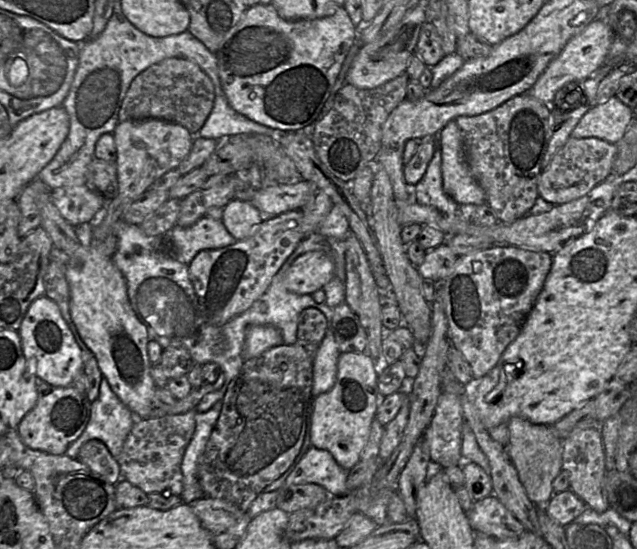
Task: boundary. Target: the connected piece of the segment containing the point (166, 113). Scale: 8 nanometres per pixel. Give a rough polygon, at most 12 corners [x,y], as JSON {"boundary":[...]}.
{"boundary":[[168,58],[133,79],[118,123],[158,119],[194,136],[214,86]]}

